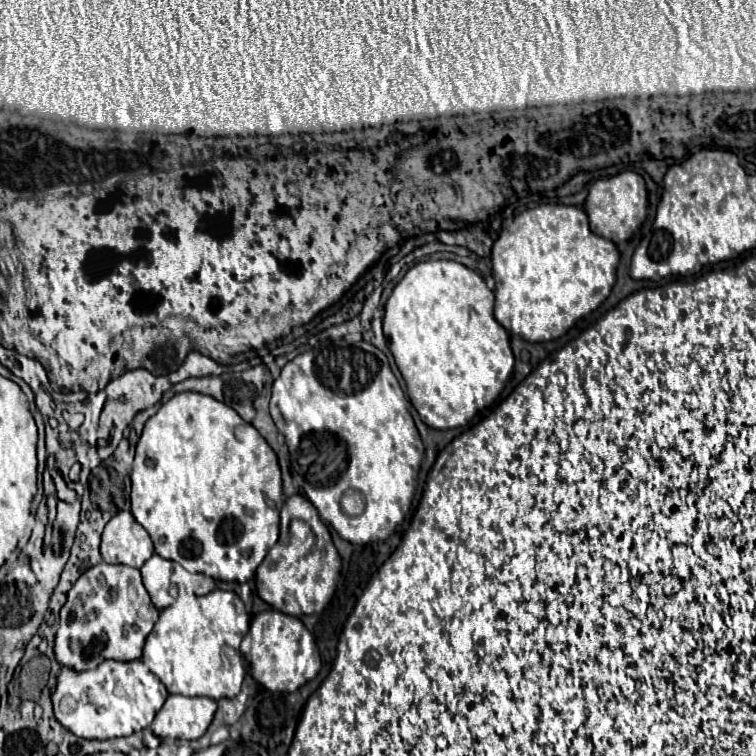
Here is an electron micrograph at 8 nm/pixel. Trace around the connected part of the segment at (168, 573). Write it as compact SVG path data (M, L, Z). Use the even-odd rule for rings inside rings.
M153 554L141 568L143 574L143 584L157 606L157 610L163 610L165 606L173 604L173 598L169 596L167 588L173 582L175 576L175 562L161 558L159 554Z

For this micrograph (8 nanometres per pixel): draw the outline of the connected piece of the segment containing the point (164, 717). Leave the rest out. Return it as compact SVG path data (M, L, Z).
M169 696L153 720L153 734L171 740L197 740L209 728L217 710L211 698Z

